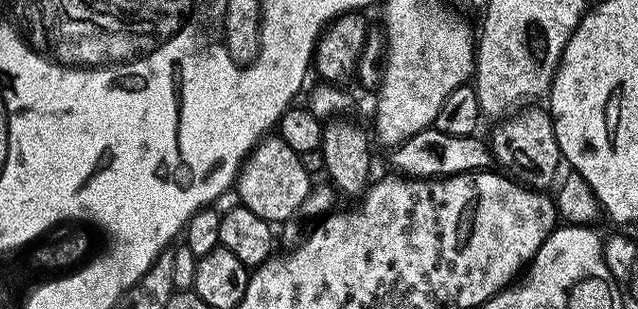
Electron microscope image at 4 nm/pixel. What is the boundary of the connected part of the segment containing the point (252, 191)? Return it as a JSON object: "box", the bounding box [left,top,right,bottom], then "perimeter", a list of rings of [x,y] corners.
{"box":[238,134,314,226],"perimeter":[[[272,134],[264,139],[244,161],[238,181],[238,200],[243,207],[250,209],[258,218],[273,226],[283,226],[288,220],[299,217],[303,203],[310,198],[314,178],[306,172],[301,156],[279,135]]]}

